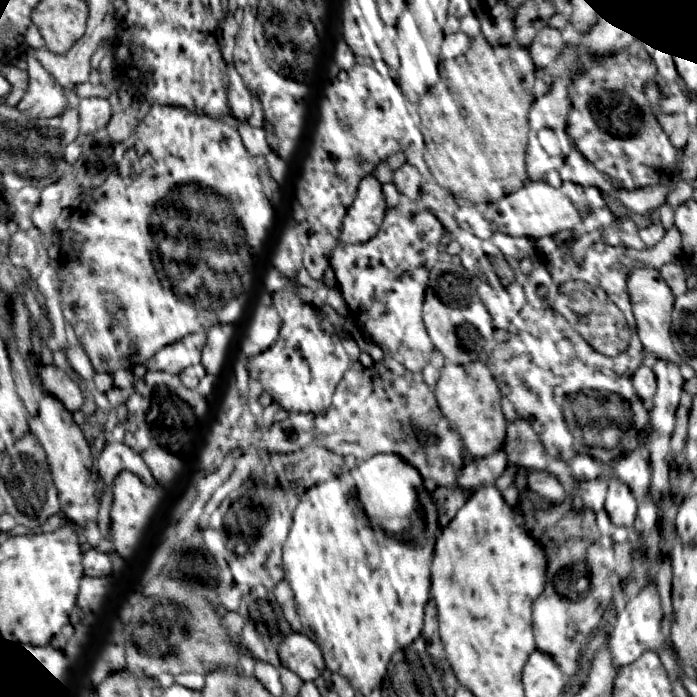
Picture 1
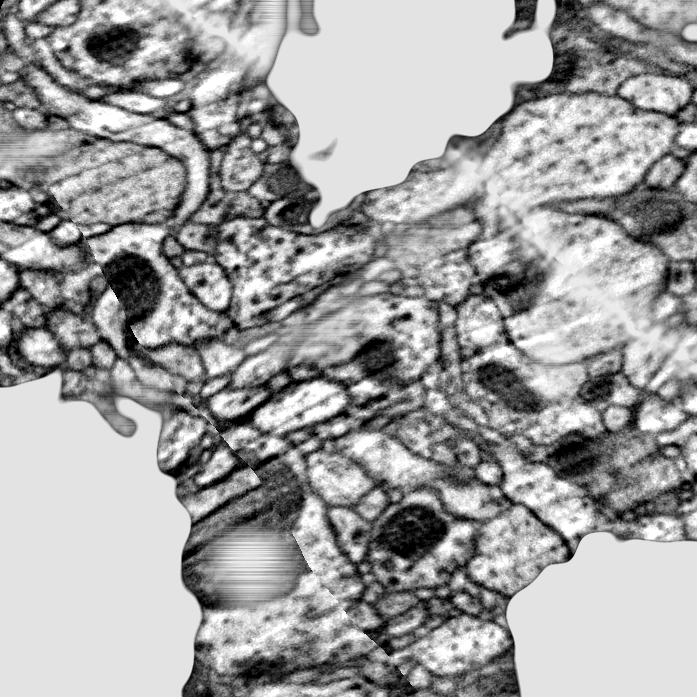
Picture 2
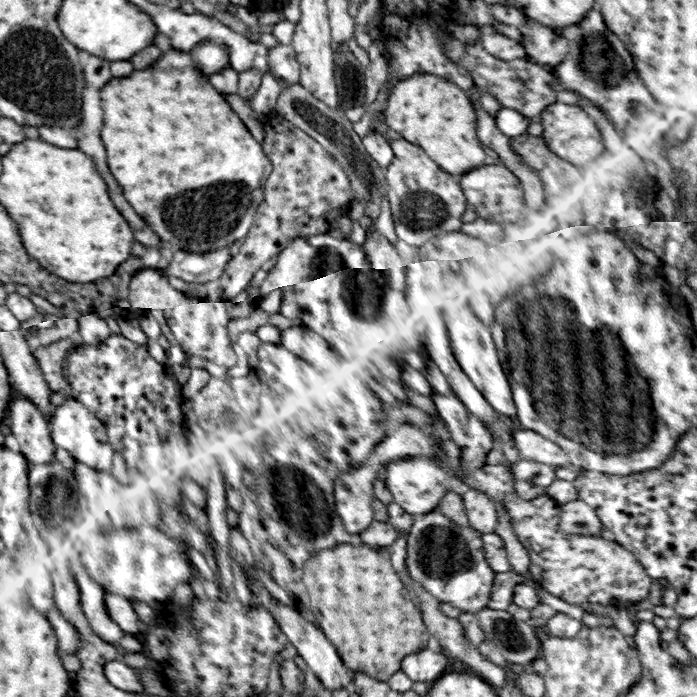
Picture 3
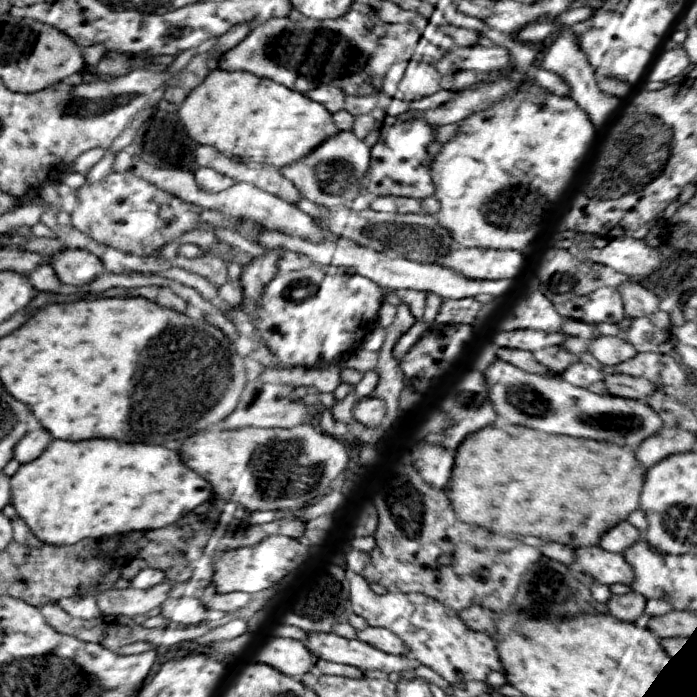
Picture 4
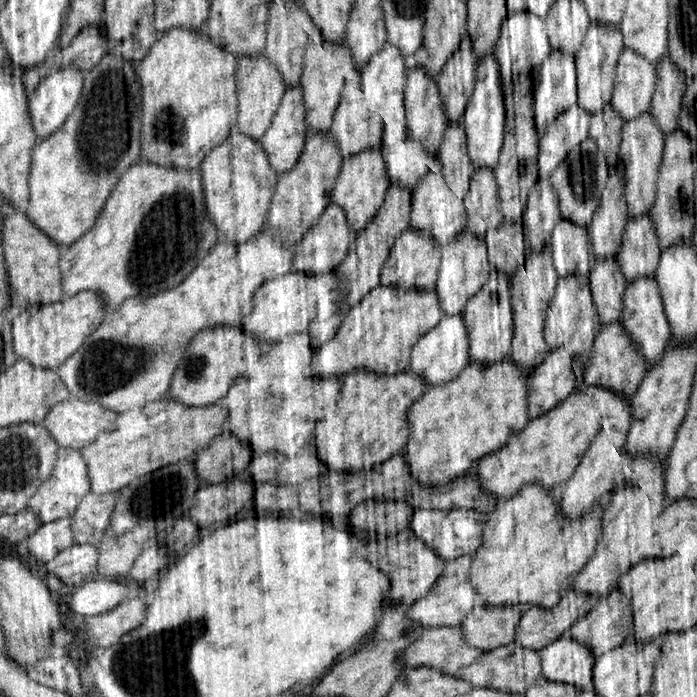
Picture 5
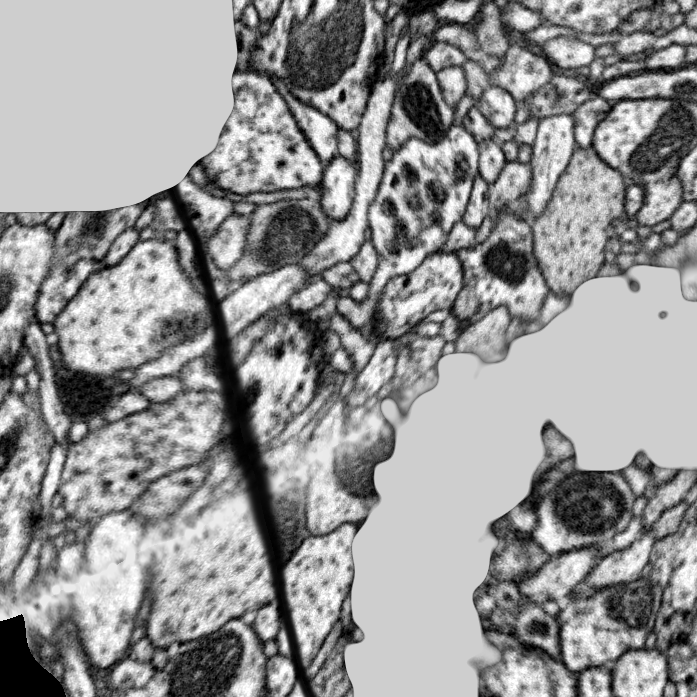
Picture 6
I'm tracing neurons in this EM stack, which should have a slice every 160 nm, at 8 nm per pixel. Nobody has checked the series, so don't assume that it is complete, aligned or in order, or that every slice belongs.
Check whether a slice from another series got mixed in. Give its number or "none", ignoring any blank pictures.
5

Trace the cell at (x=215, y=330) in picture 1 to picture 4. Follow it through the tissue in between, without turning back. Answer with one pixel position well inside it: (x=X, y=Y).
(x=402, y=162)

